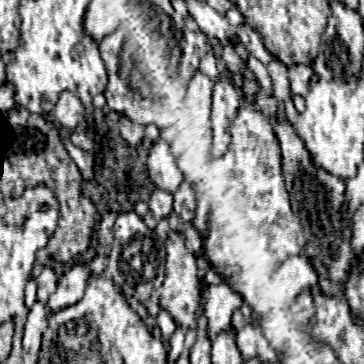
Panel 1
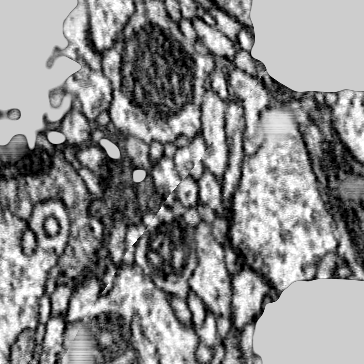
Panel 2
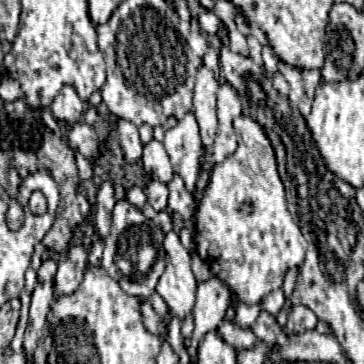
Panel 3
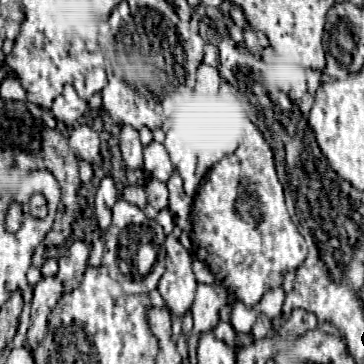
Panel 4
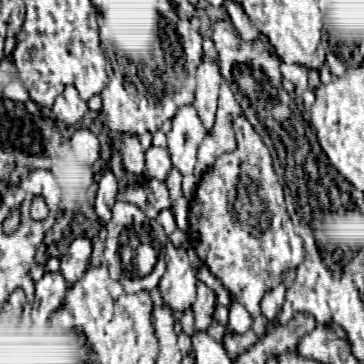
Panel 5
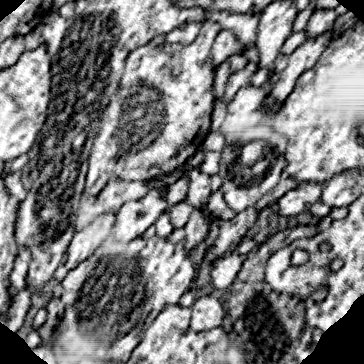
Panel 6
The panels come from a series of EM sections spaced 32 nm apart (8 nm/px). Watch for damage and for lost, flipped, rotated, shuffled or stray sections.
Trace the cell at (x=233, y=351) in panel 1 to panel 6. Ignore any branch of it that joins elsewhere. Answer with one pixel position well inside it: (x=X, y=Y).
(x=275, y=25)

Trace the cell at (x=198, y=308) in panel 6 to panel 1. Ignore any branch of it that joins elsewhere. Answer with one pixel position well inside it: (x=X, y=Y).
(x=70, y=112)

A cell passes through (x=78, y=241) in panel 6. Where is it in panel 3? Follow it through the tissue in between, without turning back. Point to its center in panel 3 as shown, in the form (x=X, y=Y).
(x=205, y=96)

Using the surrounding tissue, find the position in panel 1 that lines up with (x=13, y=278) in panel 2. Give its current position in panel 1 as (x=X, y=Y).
(x=2, y=258)

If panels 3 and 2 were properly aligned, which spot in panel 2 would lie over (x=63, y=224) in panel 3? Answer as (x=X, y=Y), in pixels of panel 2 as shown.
(x=77, y=248)

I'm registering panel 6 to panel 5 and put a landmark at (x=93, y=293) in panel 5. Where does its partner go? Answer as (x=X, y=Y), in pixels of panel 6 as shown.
(x=314, y=160)

